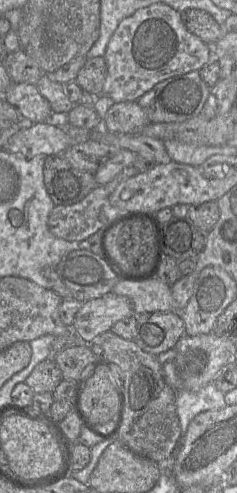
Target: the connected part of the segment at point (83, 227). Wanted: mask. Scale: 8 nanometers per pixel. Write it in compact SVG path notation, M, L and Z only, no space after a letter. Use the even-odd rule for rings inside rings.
M98 185L81 201L72 205L55 205L48 217L50 232L58 238L81 242L113 222L125 211L114 207L109 201L108 186Z

